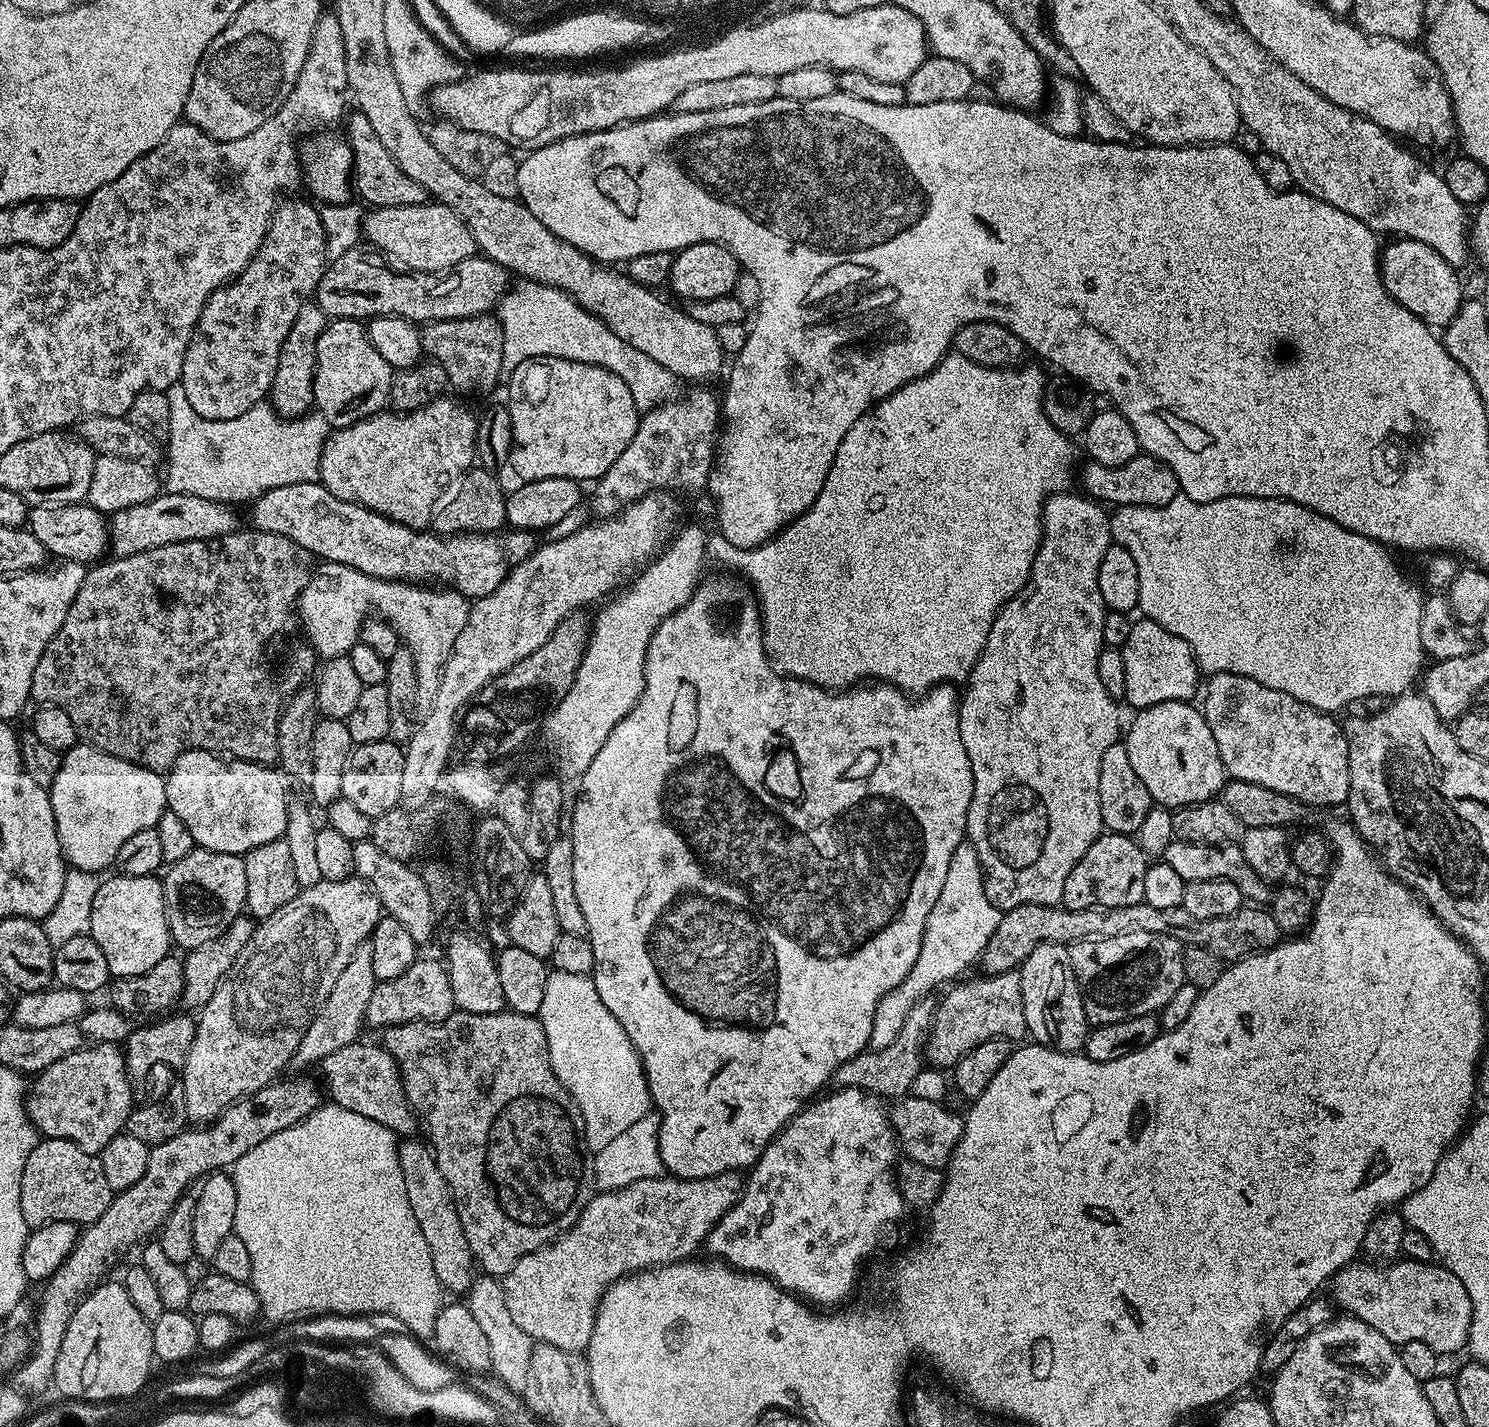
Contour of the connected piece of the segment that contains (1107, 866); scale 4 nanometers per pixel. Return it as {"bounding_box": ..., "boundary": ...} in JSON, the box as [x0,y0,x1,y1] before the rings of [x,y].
{"bounding_box":[1062,832,1149,910],"boundary":[[[1118,832],[1102,834],[1092,843],[1090,850],[1082,854],[1082,858],[1070,870],[1070,878],[1066,878],[1066,890],[1062,901],[1063,907],[1070,910],[1086,910],[1090,906],[1134,906],[1144,903],[1146,894],[1146,870],[1149,857],[1144,857],[1144,852],[1135,844],[1132,836],[1121,836]]]}

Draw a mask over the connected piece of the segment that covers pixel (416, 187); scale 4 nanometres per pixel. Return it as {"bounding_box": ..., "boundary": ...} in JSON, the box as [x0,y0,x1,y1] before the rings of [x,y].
{"bounding_box":[346,110,426,208],"boundary":[[[359,110],[347,113],[348,137],[346,143],[352,149],[353,164],[352,175],[354,177],[354,192],[360,195],[366,203],[376,208],[393,208],[394,206],[410,206],[422,204],[426,200],[426,191],[413,178],[407,177],[399,168],[398,162],[391,156],[390,151],[382,146],[372,133],[370,121],[366,114]]]}

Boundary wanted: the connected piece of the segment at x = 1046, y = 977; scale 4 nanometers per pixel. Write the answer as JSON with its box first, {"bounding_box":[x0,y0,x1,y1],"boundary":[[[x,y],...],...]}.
{"bounding_box":[1018,944,1090,1053],"boundary":[[[1039,944],[1018,969],[1022,982],[1022,1010],[1026,1014],[1027,1035],[1035,1043],[1059,1052],[1079,1053],[1090,1031],[1084,999],[1063,944]]]}

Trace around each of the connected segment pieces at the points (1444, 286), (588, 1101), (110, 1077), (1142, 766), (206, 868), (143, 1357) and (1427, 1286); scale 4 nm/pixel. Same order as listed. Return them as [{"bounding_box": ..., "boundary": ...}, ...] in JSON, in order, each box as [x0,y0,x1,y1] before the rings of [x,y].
[{"bounding_box":[1380,238,1462,330],"boundary":[[[1396,238],[1393,241],[1393,244],[1385,243],[1380,253],[1380,276],[1386,290],[1423,324],[1436,330],[1447,328],[1448,323],[1458,314],[1462,303],[1460,280],[1456,277],[1457,269],[1448,264],[1442,254],[1420,240]]]},{"bounding_box":[538,971,654,1153],"boundary":[[[549,971],[538,1019],[542,1030],[546,1030],[548,1053],[554,1074],[558,1082],[562,1082],[562,1086],[572,1095],[582,1114],[586,1142],[593,1153],[602,1150],[602,1146],[618,1138],[618,1134],[622,1134],[634,1122],[638,1122],[638,1118],[653,1111],[654,1105],[644,1073],[644,1063],[636,1053],[626,1030],[622,1030],[622,1022],[618,1022],[618,1018],[614,1018],[614,1014],[610,1014],[610,1010],[602,1006],[598,990],[591,978],[582,974]]]},{"bounding_box":[26,1043,134,1154],"boundary":[[[119,1043],[95,1044],[92,1048],[83,1048],[77,1052],[66,1054],[66,1058],[58,1058],[46,1070],[42,1070],[31,1081],[26,1092],[28,1116],[37,1133],[44,1138],[59,1138],[74,1142],[82,1150],[99,1154],[118,1133],[125,1131],[128,1116],[131,1114],[134,1101],[132,1101],[132,1084],[128,1068],[124,1065],[124,1054]]]},{"bounding_box":[1122,700,1226,810],"boundary":[[[1171,700],[1149,708],[1141,708],[1135,713],[1132,725],[1129,728],[1127,725],[1126,735],[1122,740],[1126,754],[1130,754],[1130,763],[1134,766],[1134,771],[1138,778],[1142,778],[1146,790],[1150,790],[1153,805],[1160,807],[1161,804],[1162,807],[1168,808],[1167,810],[1185,808],[1219,797],[1226,783],[1222,754],[1218,754],[1218,742],[1214,742],[1214,734],[1203,711],[1194,705],[1195,703],[1187,700]]]},{"bounding_box":[162,847,246,950],"boundary":[[[195,847],[190,854],[186,854],[186,858],[163,873],[162,883],[168,929],[177,949],[191,950],[218,939],[246,908],[246,866],[243,856]]]},{"bounding_box":[52,1282,154,1402],"boundary":[[[101,1282],[91,1289],[77,1303],[74,1314],[70,1318],[70,1322],[66,1326],[66,1334],[62,1338],[62,1350],[58,1350],[58,1358],[54,1366],[54,1374],[52,1379],[54,1381],[54,1388],[61,1392],[61,1397],[70,1400],[84,1400],[95,1402],[113,1402],[112,1400],[120,1400],[123,1396],[126,1398],[134,1397],[135,1384],[140,1384],[140,1381],[145,1381],[153,1375],[152,1364],[154,1365],[154,1357],[152,1351],[154,1350],[154,1342],[152,1341],[152,1326],[146,1319],[142,1318],[142,1314],[138,1314],[138,1309],[134,1307],[134,1302],[130,1302],[130,1294],[126,1294],[123,1283],[116,1282],[116,1284],[108,1284],[109,1282]]]},{"bounding_box":[1330,1258,1472,1354],"boundary":[[[1407,1258],[1397,1259],[1387,1266],[1377,1266],[1372,1262],[1360,1263],[1348,1263],[1330,1277],[1333,1296],[1331,1299],[1337,1309],[1345,1308],[1343,1311],[1347,1315],[1366,1322],[1374,1330],[1378,1330],[1382,1338],[1397,1346],[1406,1342],[1426,1342],[1430,1350],[1444,1354],[1456,1352],[1467,1345],[1472,1322],[1470,1294],[1466,1294],[1466,1286],[1462,1286],[1462,1282],[1458,1282],[1458,1278],[1454,1278],[1454,1274],[1450,1274],[1450,1270],[1443,1264],[1439,1262],[1423,1264]]]}]

